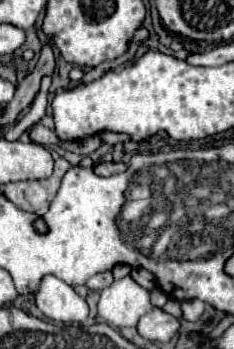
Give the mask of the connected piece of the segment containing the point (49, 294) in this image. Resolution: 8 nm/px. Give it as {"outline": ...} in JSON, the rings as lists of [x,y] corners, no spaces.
{"outline":[[[44,276],[36,290],[36,306],[44,316],[56,322],[84,322],[88,318],[88,304],[70,284],[56,276]]]}

